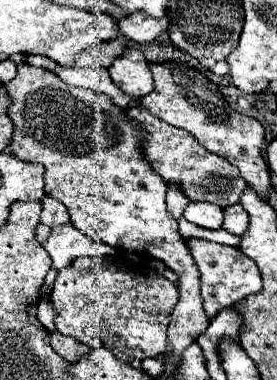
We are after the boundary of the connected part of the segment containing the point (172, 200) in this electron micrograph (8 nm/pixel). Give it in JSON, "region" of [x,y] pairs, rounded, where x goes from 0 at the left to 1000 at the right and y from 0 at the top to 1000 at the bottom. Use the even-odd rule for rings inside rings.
{"region":[[[606,487],[606,513],[599,513],[599,539],[606,539],[606,550],[614,550],[614,566],[621,566],[621,576],[650,576],[657,571],[657,561],[664,561],[664,550],[671,550],[671,539],[679,539],[686,529],[679,529],[679,518],[650,503],[650,492],[628,492],[628,487]]]}

